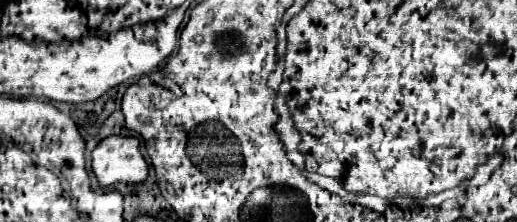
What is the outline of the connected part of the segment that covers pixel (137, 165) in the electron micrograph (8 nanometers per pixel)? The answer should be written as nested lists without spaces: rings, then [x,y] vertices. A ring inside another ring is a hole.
[[[110,135],[92,151],[92,169],[102,187],[118,181],[140,183],[148,175],[148,163],[134,135]]]

